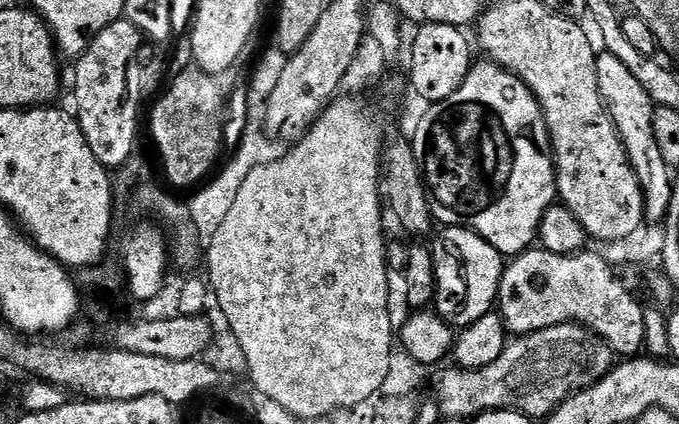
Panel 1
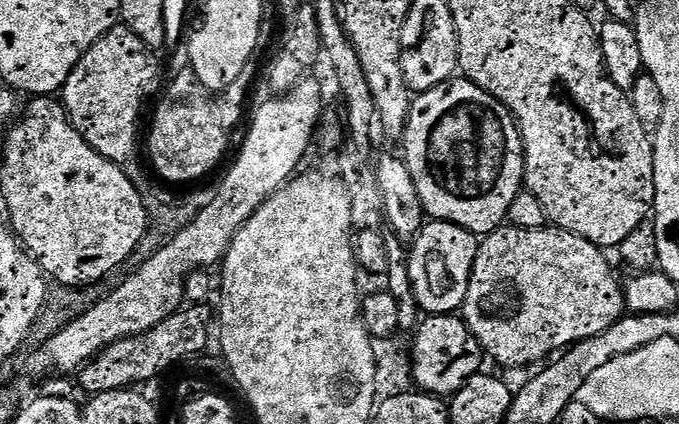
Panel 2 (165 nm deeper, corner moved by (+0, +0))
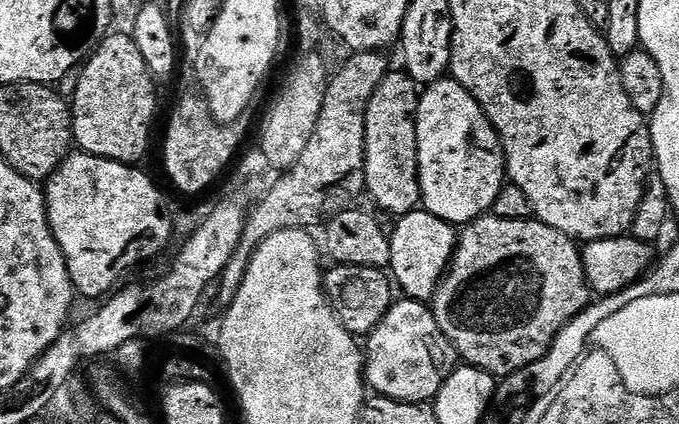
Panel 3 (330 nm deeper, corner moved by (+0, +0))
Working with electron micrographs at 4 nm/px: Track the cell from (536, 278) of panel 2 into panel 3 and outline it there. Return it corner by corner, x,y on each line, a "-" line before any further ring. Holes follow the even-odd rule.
485,214
463,225
456,253
430,301
434,318
442,334
456,347
457,357
465,365
478,367
497,378
512,376
538,362
557,334
590,304
581,251
581,245
573,237
535,218
511,220

